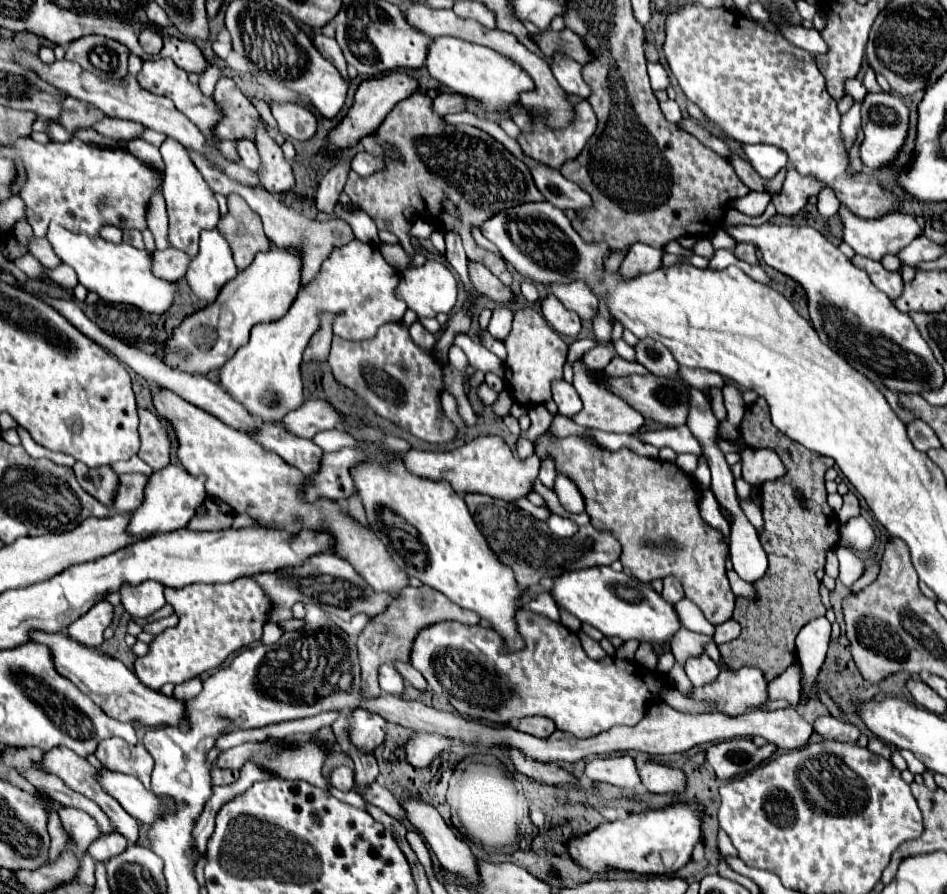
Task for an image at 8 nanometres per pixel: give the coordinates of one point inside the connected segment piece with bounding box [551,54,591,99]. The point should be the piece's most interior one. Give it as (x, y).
(568, 74)

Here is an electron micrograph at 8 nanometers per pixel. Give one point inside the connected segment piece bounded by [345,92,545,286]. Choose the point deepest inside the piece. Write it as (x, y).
(481, 176)

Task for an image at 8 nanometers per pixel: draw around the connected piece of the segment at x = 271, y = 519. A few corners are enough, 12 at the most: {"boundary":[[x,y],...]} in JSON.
{"boundary":[[151,388],[207,494],[265,528],[329,530],[375,590],[409,584],[337,502],[305,476],[171,390]]}

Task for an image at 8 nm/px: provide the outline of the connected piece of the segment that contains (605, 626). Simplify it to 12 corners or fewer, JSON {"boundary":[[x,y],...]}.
{"boundary":[[609,566],[555,576],[559,608],[607,638],[681,628],[651,584]]}

